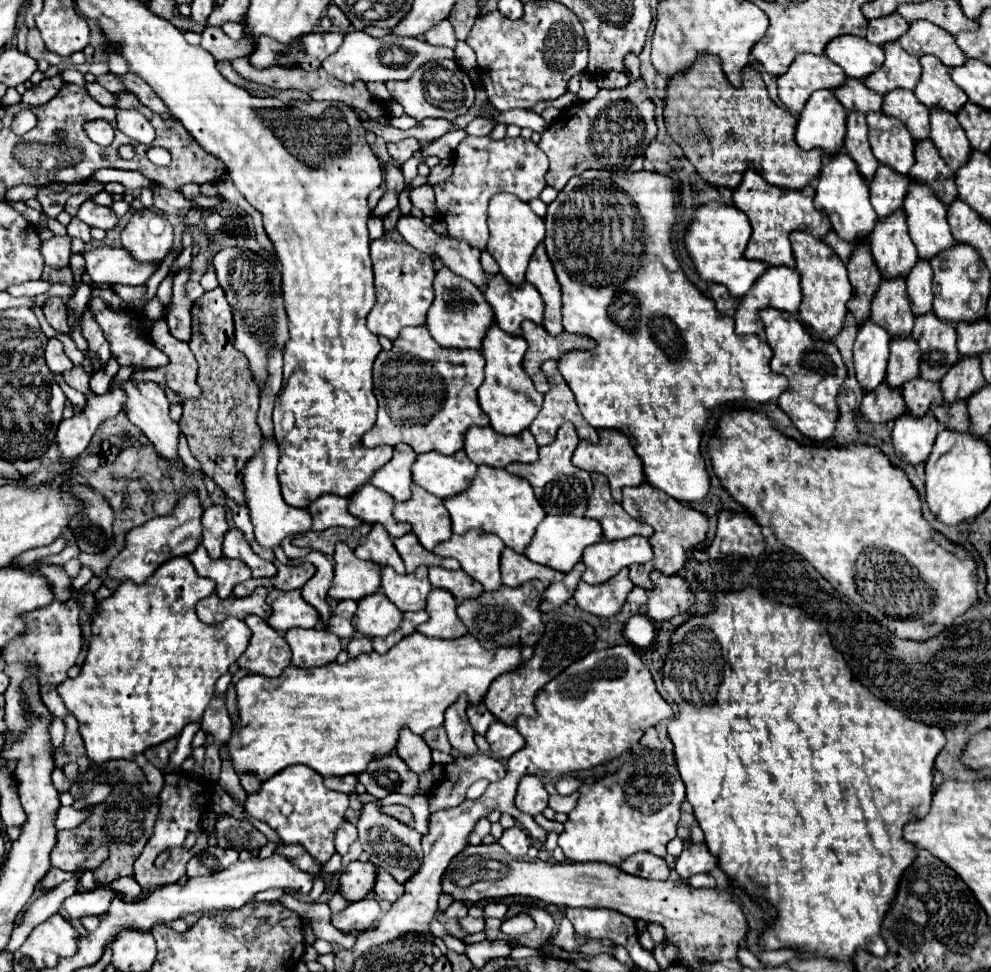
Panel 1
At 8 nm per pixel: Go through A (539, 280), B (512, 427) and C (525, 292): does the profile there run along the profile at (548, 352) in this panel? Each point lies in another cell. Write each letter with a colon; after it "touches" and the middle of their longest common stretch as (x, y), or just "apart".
A: touches (550, 333)
B: touches (526, 371)
C: touches (528, 320)

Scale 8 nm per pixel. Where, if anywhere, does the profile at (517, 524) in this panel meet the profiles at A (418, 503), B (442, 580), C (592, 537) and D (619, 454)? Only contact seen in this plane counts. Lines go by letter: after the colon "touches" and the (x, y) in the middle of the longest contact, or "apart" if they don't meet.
A: touches (448, 514)
B: apart
C: touches (535, 533)
D: apart

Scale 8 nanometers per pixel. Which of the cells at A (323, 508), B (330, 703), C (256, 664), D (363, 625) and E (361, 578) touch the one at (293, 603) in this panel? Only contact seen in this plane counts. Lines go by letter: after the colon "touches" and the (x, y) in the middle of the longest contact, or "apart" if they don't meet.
A: apart
B: apart
C: touches (274, 628)
D: apart
E: apart

